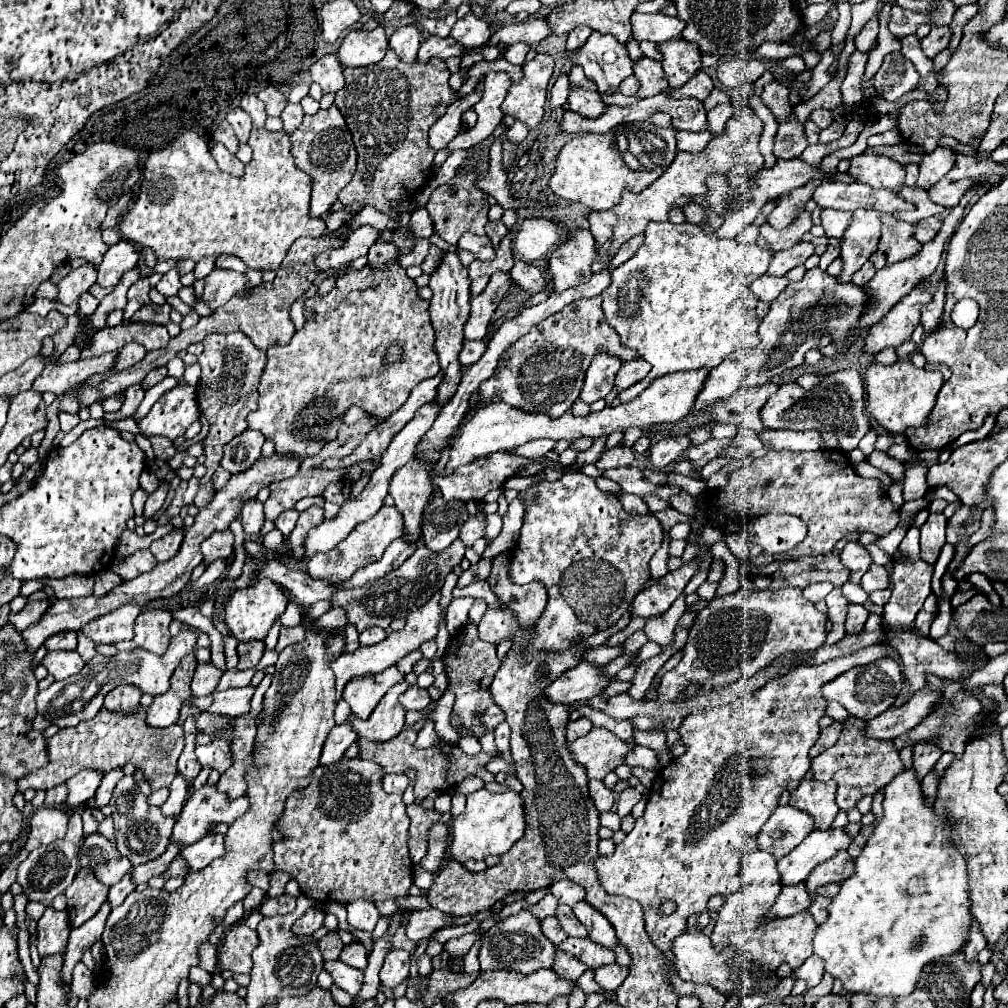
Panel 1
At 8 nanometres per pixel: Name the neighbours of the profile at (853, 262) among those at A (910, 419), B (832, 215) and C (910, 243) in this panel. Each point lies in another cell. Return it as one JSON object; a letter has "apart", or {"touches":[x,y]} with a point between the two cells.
{"A":"apart","B":{"touches":[849,225]},"C":{"touches":[880,232]}}

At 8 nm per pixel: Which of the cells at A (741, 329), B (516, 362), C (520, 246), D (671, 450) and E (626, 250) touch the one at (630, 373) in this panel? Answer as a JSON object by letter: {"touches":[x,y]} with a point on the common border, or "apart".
{"A":{"touches":[643,378]},"B":{"touches":[630,360]},"C":"apart","D":"apart","E":"apart"}

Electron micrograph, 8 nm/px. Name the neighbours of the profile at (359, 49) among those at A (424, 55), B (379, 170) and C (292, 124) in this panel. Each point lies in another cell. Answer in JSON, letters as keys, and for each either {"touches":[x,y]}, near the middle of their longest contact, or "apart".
{"A":"apart","B":{"touches":[368,64]},"C":"apart"}

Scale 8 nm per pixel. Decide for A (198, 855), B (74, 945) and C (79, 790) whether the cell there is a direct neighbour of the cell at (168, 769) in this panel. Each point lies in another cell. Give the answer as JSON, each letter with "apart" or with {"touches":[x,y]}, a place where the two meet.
{"A":"apart","B":"apart","C":{"touches":[82,770]}}

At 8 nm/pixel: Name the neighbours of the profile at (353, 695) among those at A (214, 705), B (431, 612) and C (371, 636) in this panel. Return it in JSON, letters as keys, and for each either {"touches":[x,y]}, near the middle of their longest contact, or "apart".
{"A":"apart","B":{"touches":[363,675]},"C":"apart"}

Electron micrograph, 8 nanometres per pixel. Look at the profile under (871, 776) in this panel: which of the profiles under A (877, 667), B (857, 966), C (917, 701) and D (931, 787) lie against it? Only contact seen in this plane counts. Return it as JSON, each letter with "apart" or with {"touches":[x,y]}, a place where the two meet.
{"A":{"touches":[857,718]},"B":{"touches":[893,778]},"C":{"touches":[870,736]},"D":"apart"}

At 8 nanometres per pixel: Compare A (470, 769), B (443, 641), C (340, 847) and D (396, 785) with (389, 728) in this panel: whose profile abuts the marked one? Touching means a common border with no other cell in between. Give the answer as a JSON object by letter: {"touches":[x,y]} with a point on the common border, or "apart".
{"A":{"touches":[384,740]},"B":"apart","C":"apart","D":"apart"}

